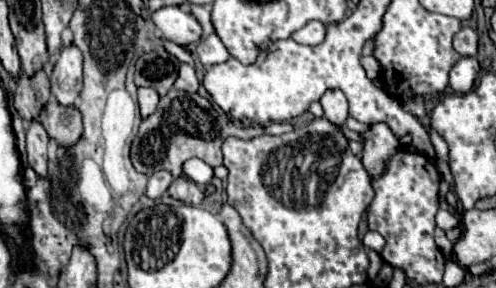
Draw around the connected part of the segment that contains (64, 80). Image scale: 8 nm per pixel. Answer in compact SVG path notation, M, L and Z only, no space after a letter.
M75 45L61 49L51 73L51 93L61 105L73 105L75 97L83 89L81 65L83 57Z

